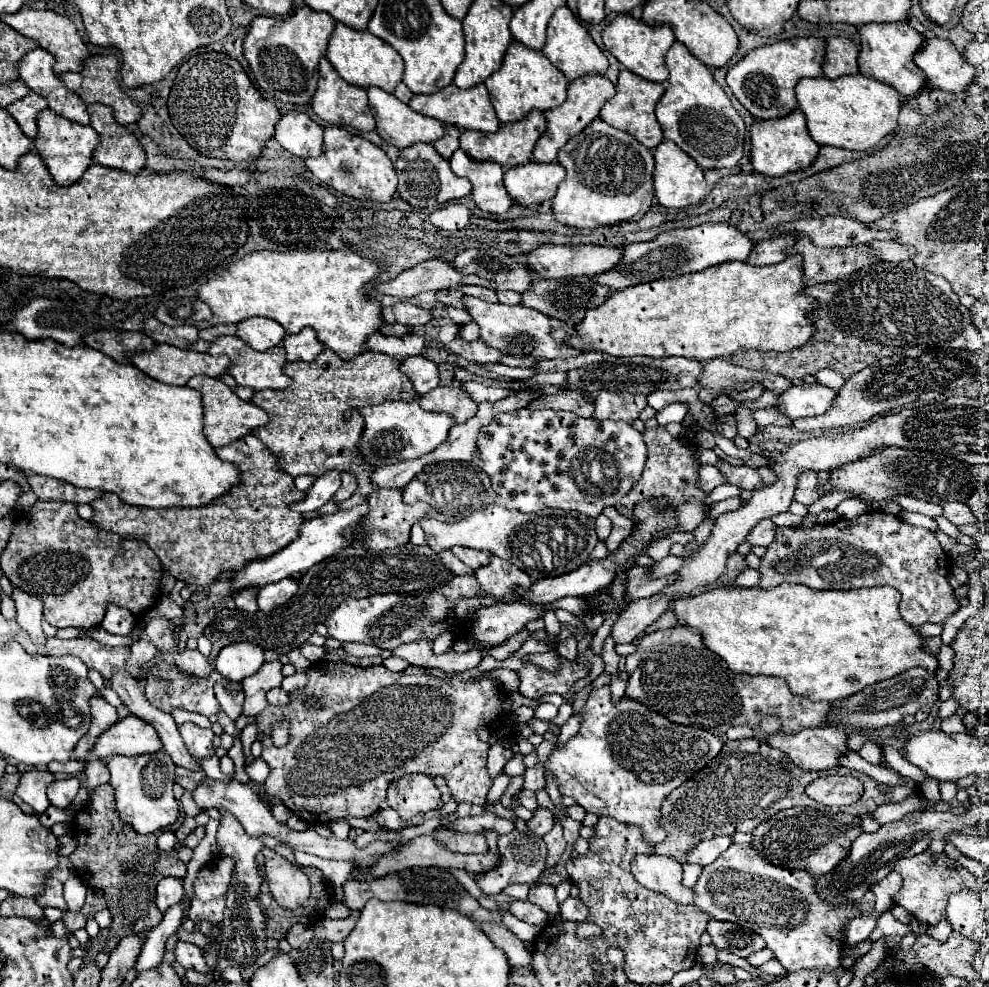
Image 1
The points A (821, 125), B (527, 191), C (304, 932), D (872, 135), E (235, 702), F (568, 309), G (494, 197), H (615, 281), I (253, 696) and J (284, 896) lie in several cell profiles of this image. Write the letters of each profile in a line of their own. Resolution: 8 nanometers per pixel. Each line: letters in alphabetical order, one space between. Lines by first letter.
A D
B
C
E
F
G
H
I
J

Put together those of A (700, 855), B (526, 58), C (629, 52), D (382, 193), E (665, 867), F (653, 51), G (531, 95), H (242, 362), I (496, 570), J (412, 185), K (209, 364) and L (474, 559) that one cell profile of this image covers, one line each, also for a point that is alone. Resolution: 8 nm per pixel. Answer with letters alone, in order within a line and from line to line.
A
B G
C F
D
E
H
I
J
K
L

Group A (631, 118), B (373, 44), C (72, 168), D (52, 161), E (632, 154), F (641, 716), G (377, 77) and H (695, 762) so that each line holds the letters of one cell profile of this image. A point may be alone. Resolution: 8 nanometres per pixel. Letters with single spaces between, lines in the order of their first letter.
A
B G
C D
E
F H

